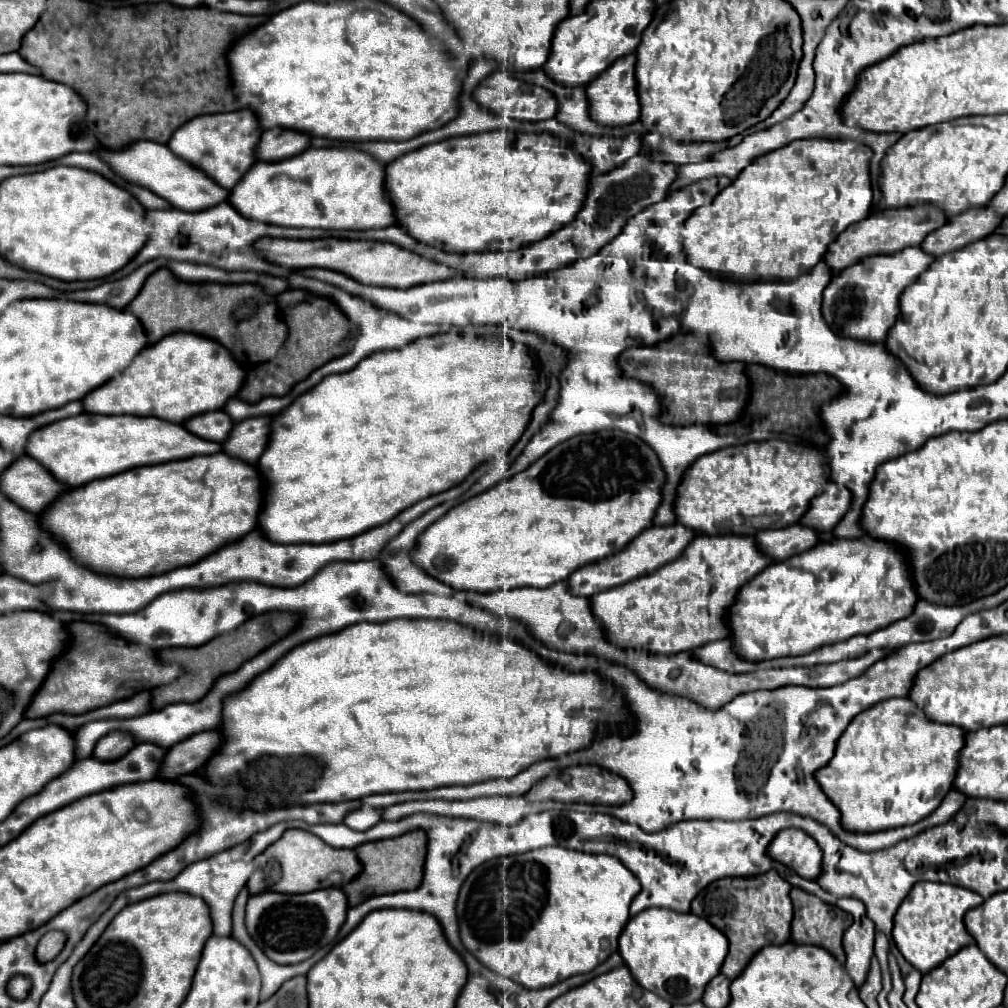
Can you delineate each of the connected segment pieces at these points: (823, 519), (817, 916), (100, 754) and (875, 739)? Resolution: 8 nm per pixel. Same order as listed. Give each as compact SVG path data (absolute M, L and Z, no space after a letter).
M828 483L826 489L810 503L808 513L802 517L802 525L814 527L820 533L832 531L834 525L846 515L852 503L852 493L844 485Z
M794 887L790 891L790 899L794 903L794 921L792 921L792 941L794 943L810 943L810 945L820 945L824 949L828 949L840 963L844 963L846 955L842 949L842 935L844 931L852 925L852 917L850 913L828 905L824 901L820 901L816 895L806 893L798 887Z
M108 733L98 741L94 757L102 761L114 761L124 757L132 747L134 747L134 737L130 737L130 733Z
M908 697L904 699L886 699L866 711L862 711L846 729L846 733L840 737L838 741L838 747L836 747L836 753L832 757L832 761L822 767L816 777L816 781L820 783L820 787L824 789L824 793L832 799L832 803L840 809L842 813L842 825L850 831L880 831L880 829L894 829L894 827L902 827L902 825L912 825L912 823L918 823L922 817L928 817L940 803L942 803L942 797L946 797L946 793L952 789L952 783L954 783L954 773L958 771L958 753L962 751L962 745L964 745L964 739L966 739L966 731L960 729L960 727L954 727L954 725L942 725L942 723L932 723L916 705L914 701L910 701Z

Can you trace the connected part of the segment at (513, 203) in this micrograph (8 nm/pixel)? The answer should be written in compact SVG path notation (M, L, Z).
M498 129L498 131L490 131L490 133L444 139L444 141L420 147L412 153L404 155L402 159L398 157L396 161L392 161L386 167L386 191L390 195L390 201L394 203L398 225L402 225L408 233L414 233L414 237L418 241L430 243L434 247L442 247L442 249L452 251L452 253L500 251L500 249L510 251L510 249L520 249L522 245L530 245L534 241L540 241L542 237L546 237L546 233L554 233L554 229L560 229L562 225L568 225L570 221L574 221L574 217L578 215L578 209L582 209L582 205L586 201L586 193L588 193L588 185L590 185L590 173L592 173L592 165L582 155L572 151L568 147L568 143L564 143L562 139L558 139L554 135L548 135L548 133L516 133L516 131L508 131L508 129Z

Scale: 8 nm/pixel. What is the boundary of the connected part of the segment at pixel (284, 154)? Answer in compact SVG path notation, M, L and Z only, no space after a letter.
M266 129L262 133L262 141L258 145L258 159L260 161L280 161L294 157L310 147L312 137L302 137L292 129Z

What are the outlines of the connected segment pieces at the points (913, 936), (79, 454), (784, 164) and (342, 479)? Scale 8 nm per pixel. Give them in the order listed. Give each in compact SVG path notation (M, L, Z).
M922 881L912 887L908 897L898 907L894 917L894 941L900 953L910 961L918 971L928 973L930 969L944 963L952 957L958 949L968 947L974 943L974 937L964 927L966 911L978 907L984 901L982 895L962 889L948 883L930 883Z
M80 413L34 431L26 443L26 453L42 463L56 479L68 483L70 487L82 487L90 481L104 479L134 467L188 459L194 455L212 455L222 449L222 443L200 439L182 427L184 425L158 417Z
M810 139L810 141L794 141L790 145L784 145L782 149L776 149L774 153L766 153L762 157L756 157L740 175L738 179L734 179L726 189L722 189L718 193L718 197L706 205L706 207L698 207L692 215L690 221L686 221L684 229L682 229L682 245L684 251L690 259L690 263L708 269L716 275L720 275L722 279L736 279L736 281L770 281L770 279L796 279L802 273L808 273L816 263L822 261L828 245L834 241L834 237L838 237L838 233L842 233L846 227L850 227L852 223L858 223L860 219L866 219L870 215L870 205L872 205L872 183L870 183L870 149L866 149L866 145L858 145L856 141L818 141L818 139Z
M440 333L440 335L416 339L402 349L388 349L382 353L374 353L362 359L352 371L322 379L314 389L300 395L290 405L290 409L284 409L282 413L274 415L270 443L266 447L266 453L262 453L262 457L258 459L258 469L270 483L264 499L260 527L272 541L322 543L322 541L338 541L342 537L354 537L354 533L362 533L362 529L372 529L374 525L382 525L394 519L402 509L408 509L410 505L434 493L446 491L462 483L470 475L470 471L474 471L480 463L494 459L498 455L506 455L514 447L514 443L522 437L534 407L544 401L546 387L548 387L548 379L540 373L534 353L526 345L514 343L508 337L470 337L470 335L460 337L456 333Z

